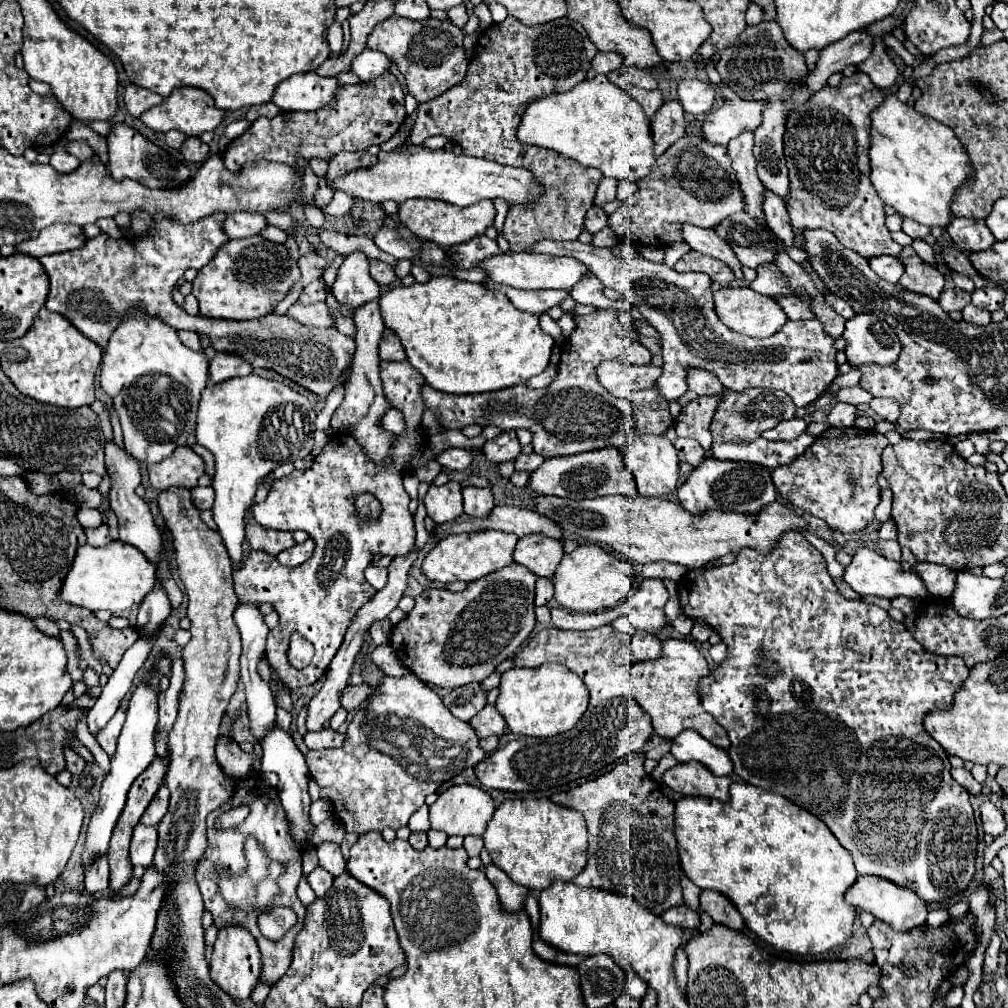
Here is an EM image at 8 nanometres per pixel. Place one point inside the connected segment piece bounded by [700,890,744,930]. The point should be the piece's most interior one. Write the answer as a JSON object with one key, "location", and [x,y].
{"location":[718,907]}

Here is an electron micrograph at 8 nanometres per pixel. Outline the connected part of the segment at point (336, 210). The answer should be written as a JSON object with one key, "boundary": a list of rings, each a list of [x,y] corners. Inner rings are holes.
{"boundary":[[[336,191],[331,202],[321,207],[322,211],[332,216],[342,216],[349,212],[353,198],[344,192]]]}

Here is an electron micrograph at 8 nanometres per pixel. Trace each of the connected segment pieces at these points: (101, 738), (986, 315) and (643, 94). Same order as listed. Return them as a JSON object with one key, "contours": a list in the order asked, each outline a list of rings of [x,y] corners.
{"contours":[[[[118,708],[116,716],[114,716],[114,718],[108,722],[108,726],[106,726],[104,730],[100,730],[98,736],[96,736],[98,744],[102,746],[102,750],[106,750],[108,756],[116,754],[116,738],[120,736],[120,730],[122,730],[122,726],[124,726],[124,714],[126,714],[126,710],[124,710],[124,708]]],[[[968,304],[964,310],[964,322],[968,324],[976,324],[976,326],[988,326],[992,320],[990,320],[990,312],[988,310],[982,310],[982,308],[976,308],[972,304]]],[[[628,88],[628,94],[642,106],[644,114],[648,118],[652,118],[652,114],[662,106],[664,98],[662,98],[662,92],[660,90],[640,90],[640,88]]]]}

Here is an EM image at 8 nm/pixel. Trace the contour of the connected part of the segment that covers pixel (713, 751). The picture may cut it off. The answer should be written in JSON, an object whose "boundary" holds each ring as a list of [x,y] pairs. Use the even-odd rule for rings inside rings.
{"boundary":[[[682,730],[672,740],[670,752],[678,762],[690,762],[690,760],[702,762],[716,776],[730,776],[734,770],[728,752],[720,750],[718,746],[712,746],[712,742],[696,734],[696,730]]]}

